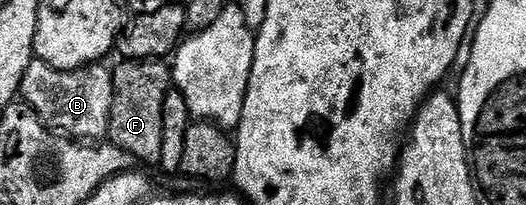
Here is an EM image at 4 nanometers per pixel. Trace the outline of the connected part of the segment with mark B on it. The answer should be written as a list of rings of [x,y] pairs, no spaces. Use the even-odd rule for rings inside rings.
[[[34,59],[26,67],[26,75],[22,75],[19,96],[49,129],[61,135],[85,143],[107,138],[110,111],[114,103],[114,83],[112,69],[106,66],[107,64],[97,63],[62,71],[50,67],[45,61]]]

